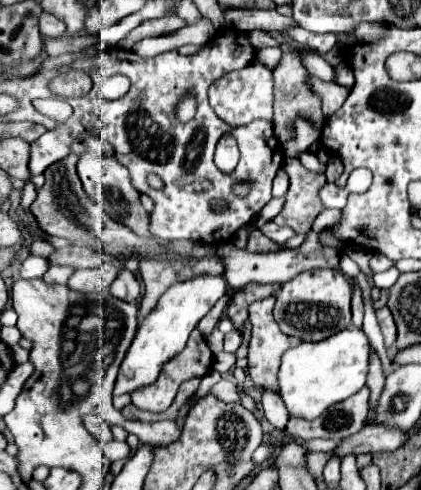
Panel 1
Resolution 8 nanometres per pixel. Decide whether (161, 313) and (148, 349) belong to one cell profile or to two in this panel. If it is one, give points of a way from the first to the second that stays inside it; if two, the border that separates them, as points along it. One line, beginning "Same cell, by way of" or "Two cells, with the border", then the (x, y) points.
Same cell, by way of (158, 332)

